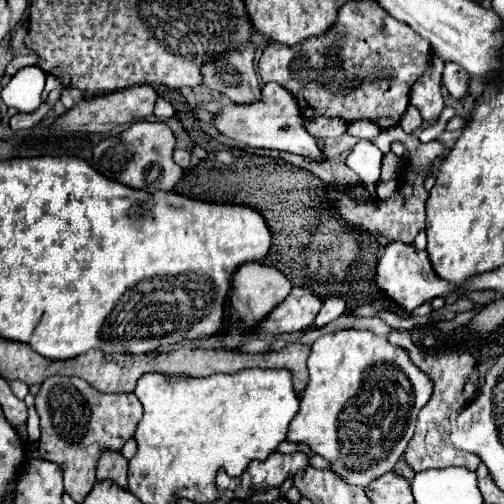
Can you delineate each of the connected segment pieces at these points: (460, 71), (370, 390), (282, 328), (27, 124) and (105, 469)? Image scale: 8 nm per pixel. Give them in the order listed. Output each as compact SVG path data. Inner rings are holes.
M446 64L442 74L442 84L448 88L448 92L454 98L462 98L466 94L468 82L470 82L470 76L468 72L464 72L464 68L460 68L458 64Z
M338 330L336 334L328 332L312 344L312 354L308 358L310 382L300 398L300 410L294 416L288 440L310 444L312 452L328 458L332 470L356 486L368 486L372 480L390 472L398 458L404 454L412 434L414 422L420 408L432 396L432 380L426 372L420 372L412 364L404 348L388 342L386 336L378 336L370 330Z
M292 288L288 298L280 302L264 322L260 322L256 334L284 334L298 332L312 326L316 314L322 308L322 300L308 288Z
M51 91L47 100L40 105L36 112L12 116L12 118L10 118L10 126L12 126L14 130L22 130L22 128L32 128L32 126L36 126L36 124L46 116L53 105L60 99L60 96L61 93L59 91Z
M104 450L100 460L98 460L98 472L96 478L98 480L114 480L116 484L120 484L122 488L126 488L126 472L128 472L128 460L122 456L122 452L108 452Z

